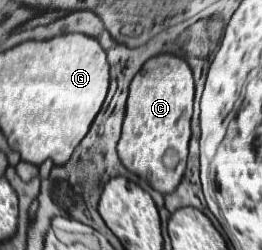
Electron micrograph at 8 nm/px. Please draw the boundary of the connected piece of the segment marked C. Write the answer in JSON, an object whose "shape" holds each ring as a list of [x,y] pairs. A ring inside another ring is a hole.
{"shape":[[[161,54],[149,58],[131,82],[123,134],[117,144],[119,158],[129,172],[147,180],[149,186],[161,194],[177,190],[187,166],[193,94],[195,86],[191,68],[177,56]]]}

